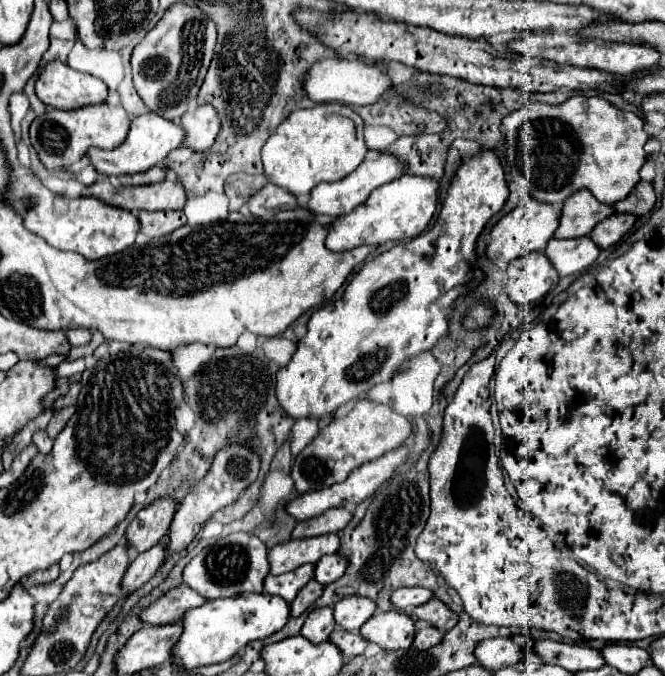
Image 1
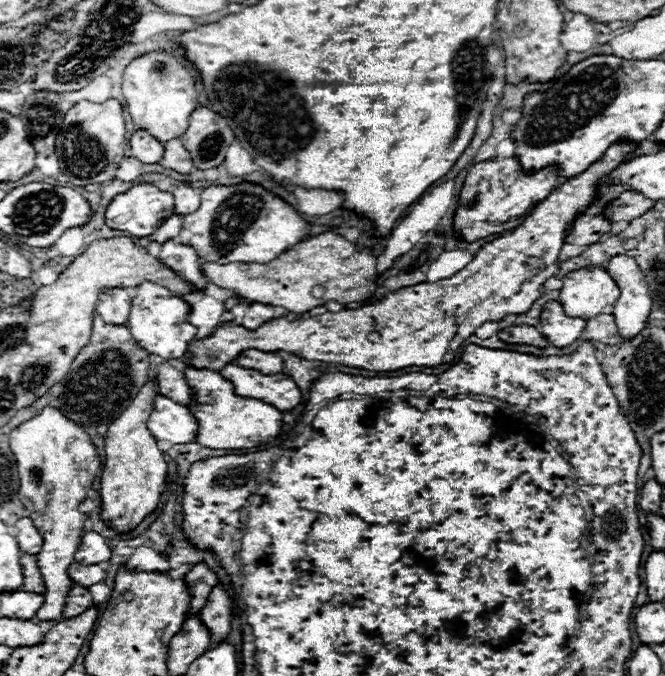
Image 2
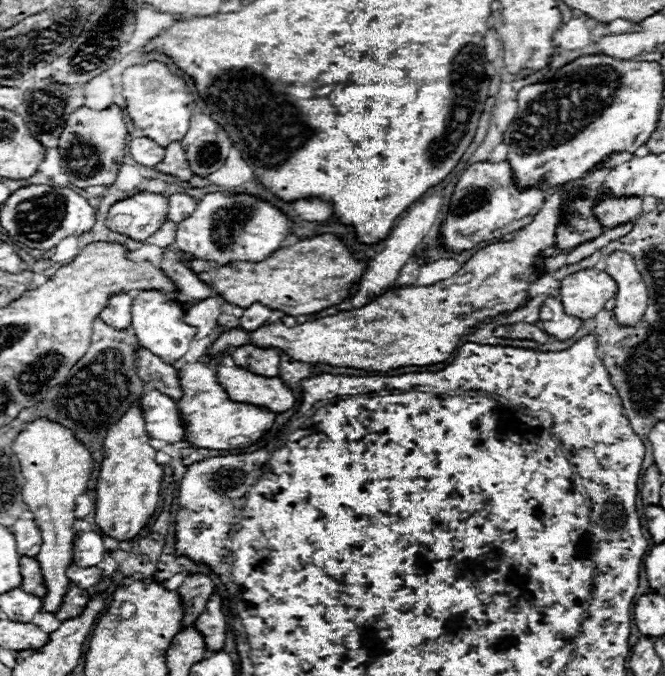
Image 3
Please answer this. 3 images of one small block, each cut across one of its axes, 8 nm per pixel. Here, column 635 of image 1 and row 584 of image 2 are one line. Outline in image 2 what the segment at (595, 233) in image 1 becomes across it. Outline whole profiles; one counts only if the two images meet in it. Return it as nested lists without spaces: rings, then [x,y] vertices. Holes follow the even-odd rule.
[[[216,584],[206,606],[202,608],[202,622],[212,634],[214,642],[222,642],[230,634],[232,600],[222,584]]]

